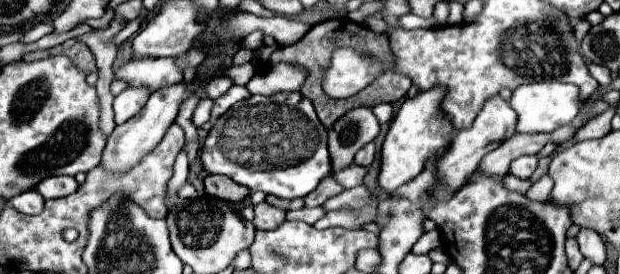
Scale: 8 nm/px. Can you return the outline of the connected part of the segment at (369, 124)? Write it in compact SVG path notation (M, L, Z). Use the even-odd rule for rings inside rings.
M361 106L344 114L328 130L328 150L332 172L340 172L354 162L358 148L372 142L380 132L380 123L372 107Z

